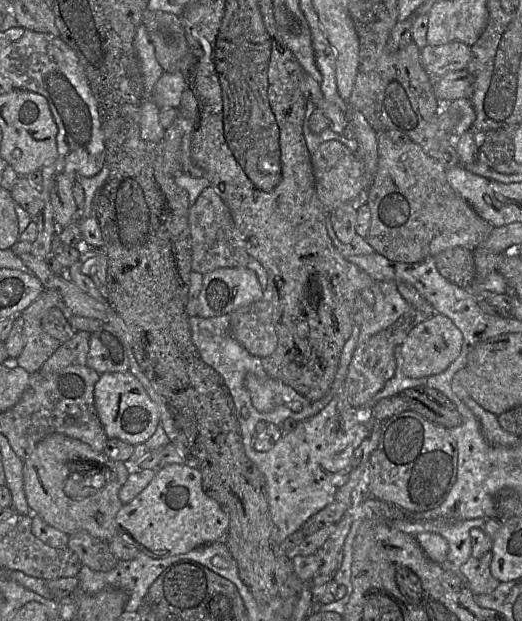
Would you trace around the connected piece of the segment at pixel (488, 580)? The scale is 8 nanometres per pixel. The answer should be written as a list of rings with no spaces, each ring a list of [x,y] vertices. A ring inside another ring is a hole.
[[[487,552],[481,557],[470,557],[460,567],[461,576],[475,596],[492,593],[501,583],[490,572],[491,560],[492,553]]]

